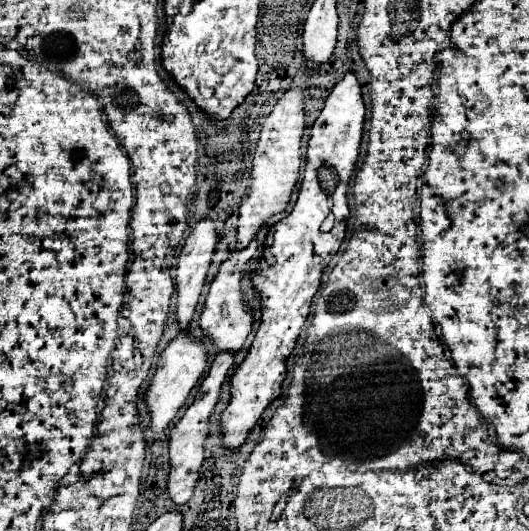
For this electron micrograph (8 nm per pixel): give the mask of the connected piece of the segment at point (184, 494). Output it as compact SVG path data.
M220 351L214 357L214 363L210 365L210 371L208 371L206 379L202 381L194 403L186 409L184 417L170 431L168 493L170 493L170 497L172 497L172 501L176 505L184 505L192 497L192 491L194 491L194 485L196 485L196 479L198 479L198 469L202 467L202 461L204 461L204 447L206 447L206 441L208 441L208 421L210 421L210 415L212 415L212 411L214 411L214 407L218 403L222 385L224 385L226 377L228 377L228 371L230 371L232 365L234 365L232 351Z

